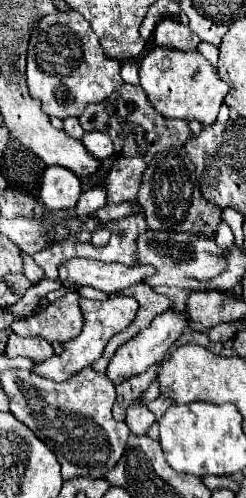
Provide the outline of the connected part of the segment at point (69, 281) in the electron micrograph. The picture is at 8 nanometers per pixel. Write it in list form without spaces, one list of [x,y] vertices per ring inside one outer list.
[[[73,258],[71,262],[59,268],[59,280],[63,288],[69,286],[91,286],[103,290],[107,294],[117,294],[133,284],[145,282],[145,278],[153,276],[157,270],[153,266],[123,266],[123,264],[107,264],[99,260]]]

